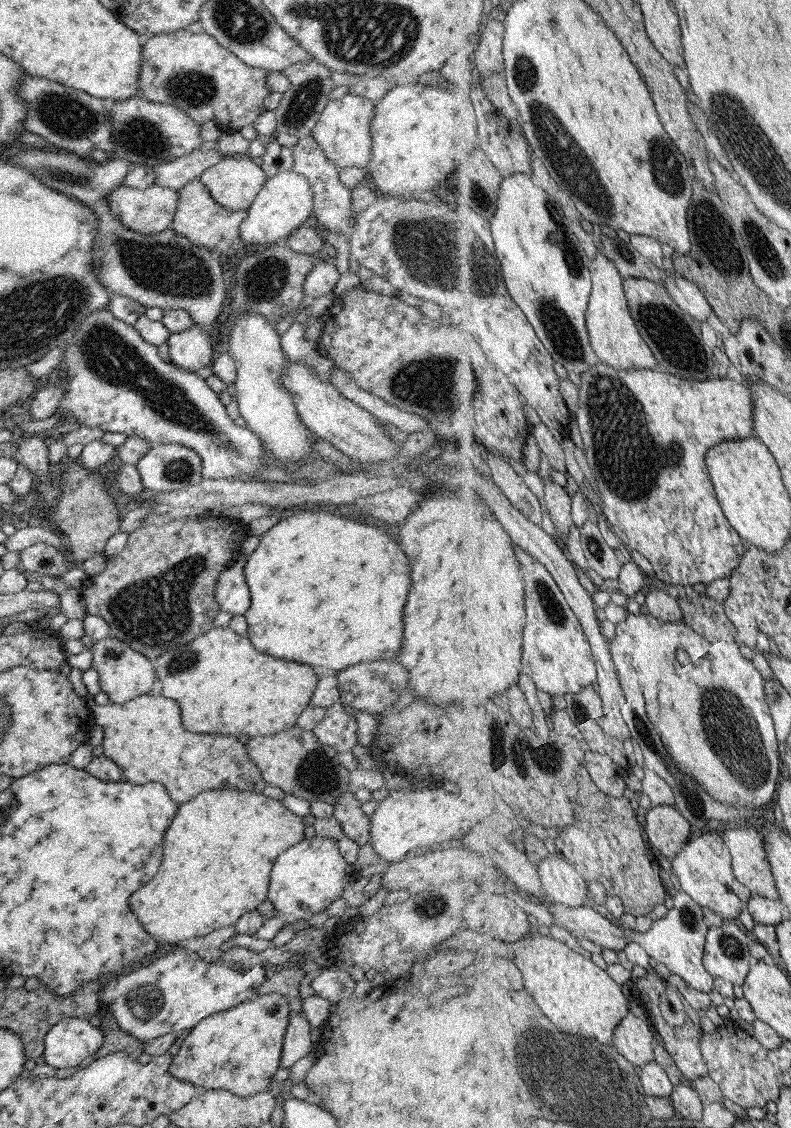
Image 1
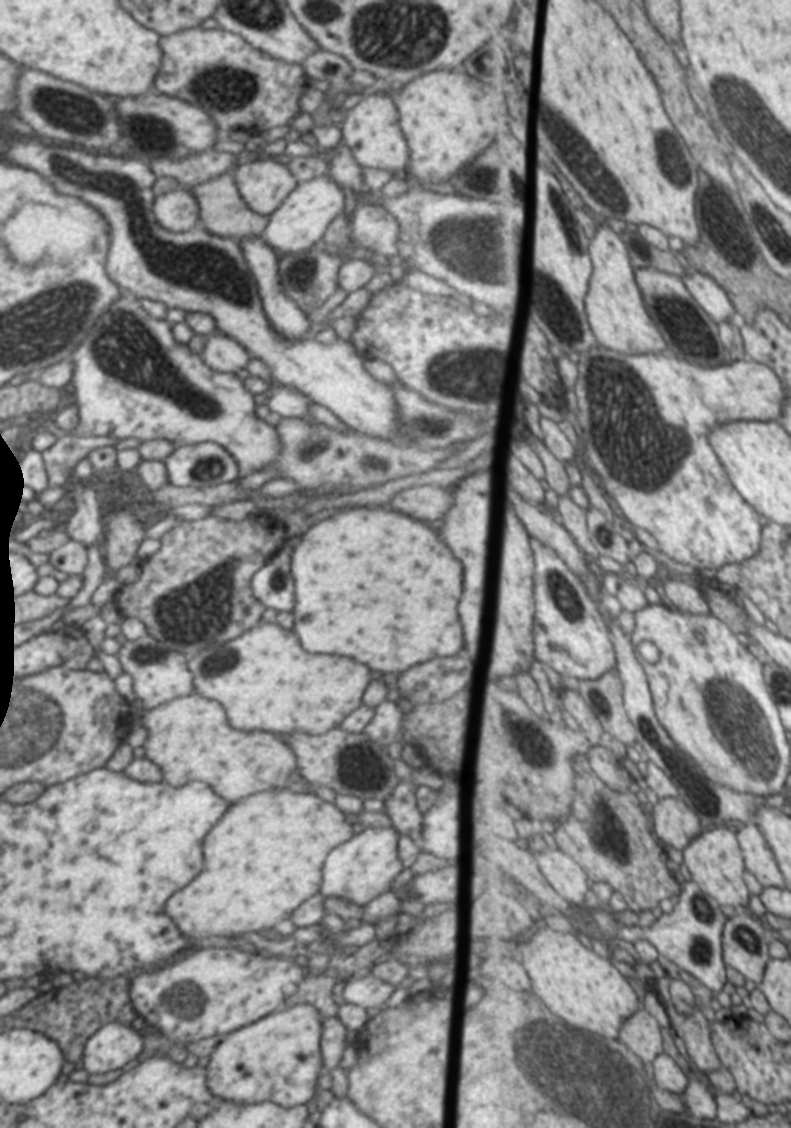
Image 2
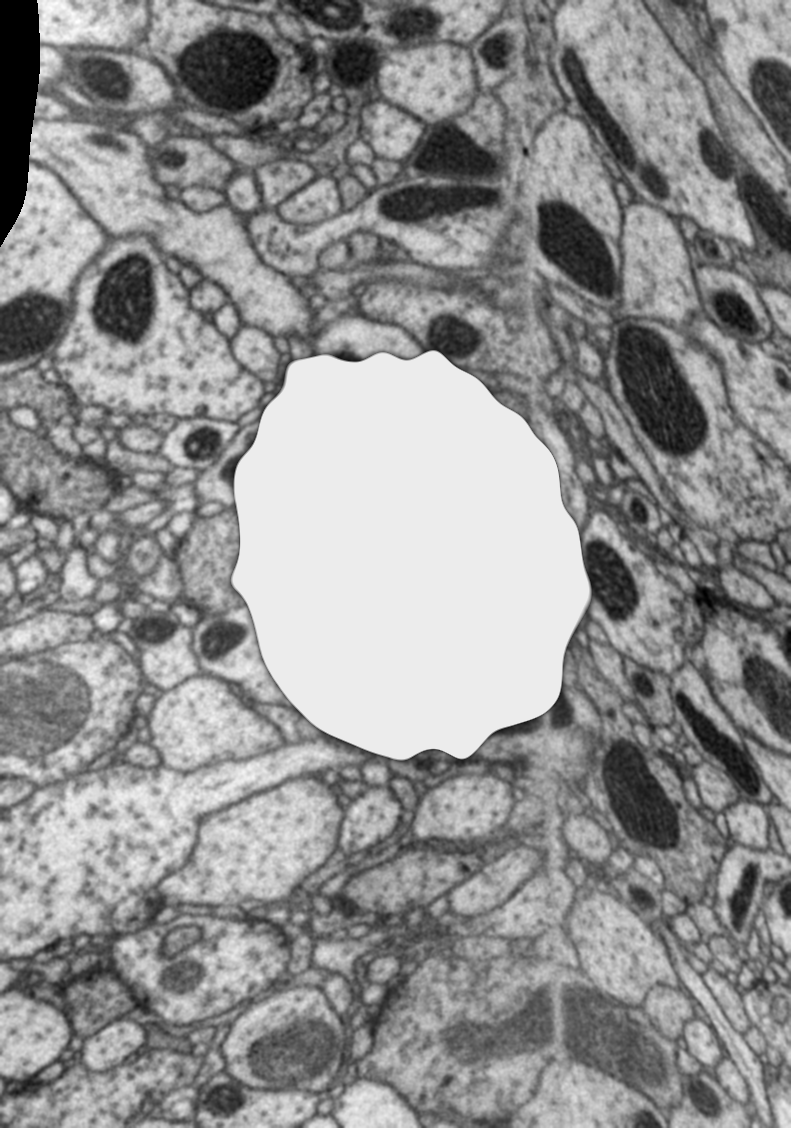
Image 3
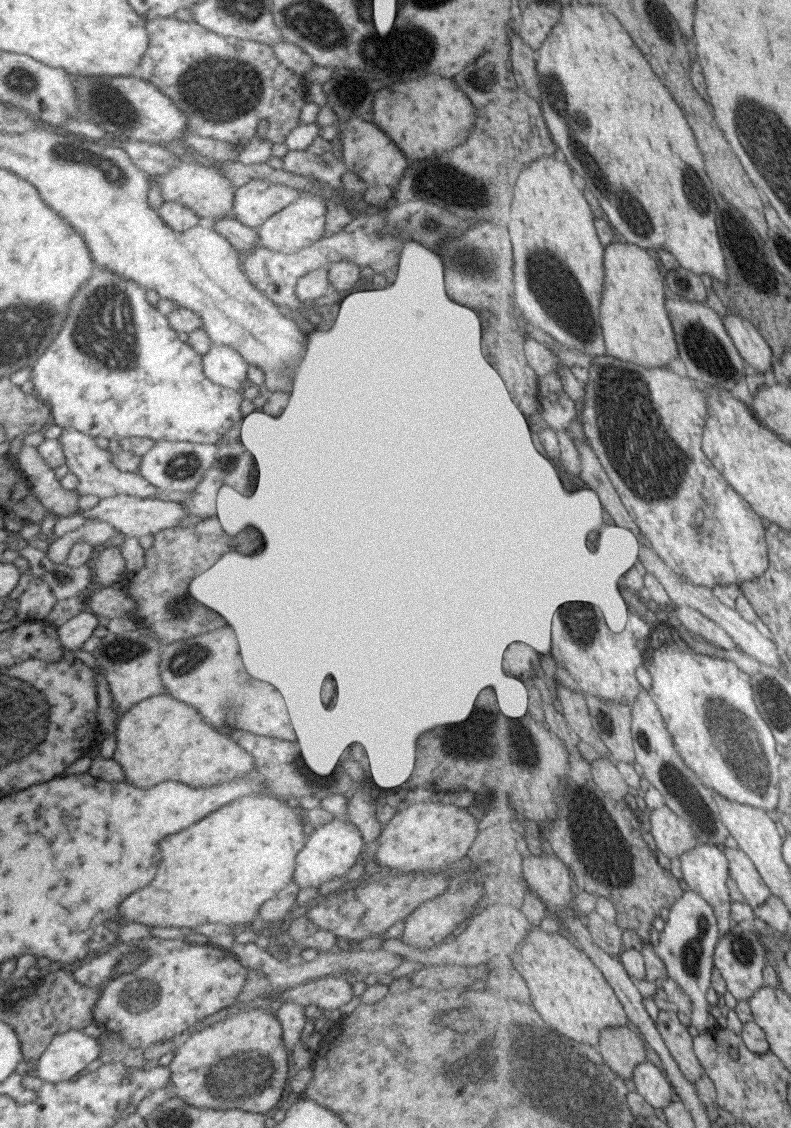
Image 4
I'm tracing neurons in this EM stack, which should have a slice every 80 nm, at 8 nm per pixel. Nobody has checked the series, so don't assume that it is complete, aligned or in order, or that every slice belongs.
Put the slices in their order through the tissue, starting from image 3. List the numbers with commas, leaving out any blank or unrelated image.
3, 4, 2, 1

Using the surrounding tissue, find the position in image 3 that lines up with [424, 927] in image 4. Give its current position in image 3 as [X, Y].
[474, 896]

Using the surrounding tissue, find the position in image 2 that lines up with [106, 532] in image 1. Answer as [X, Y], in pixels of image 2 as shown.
[145, 533]

